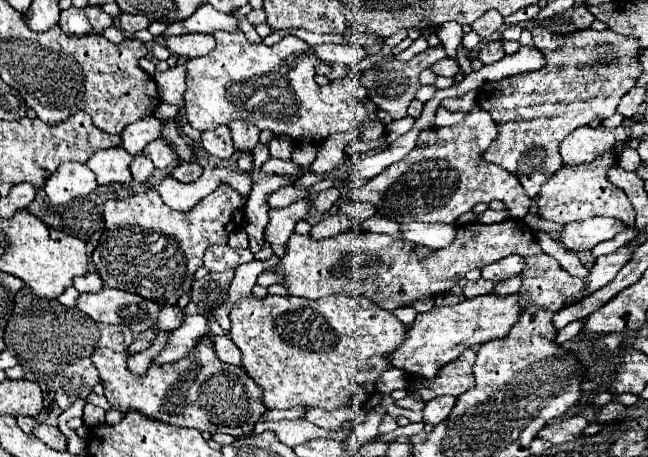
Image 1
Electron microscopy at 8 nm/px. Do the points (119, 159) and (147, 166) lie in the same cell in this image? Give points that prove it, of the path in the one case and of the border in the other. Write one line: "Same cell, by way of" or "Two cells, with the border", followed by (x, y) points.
Two cells, with the border (133, 182), (131, 171), (129, 171), (129, 167), (132, 165), (134, 156)

